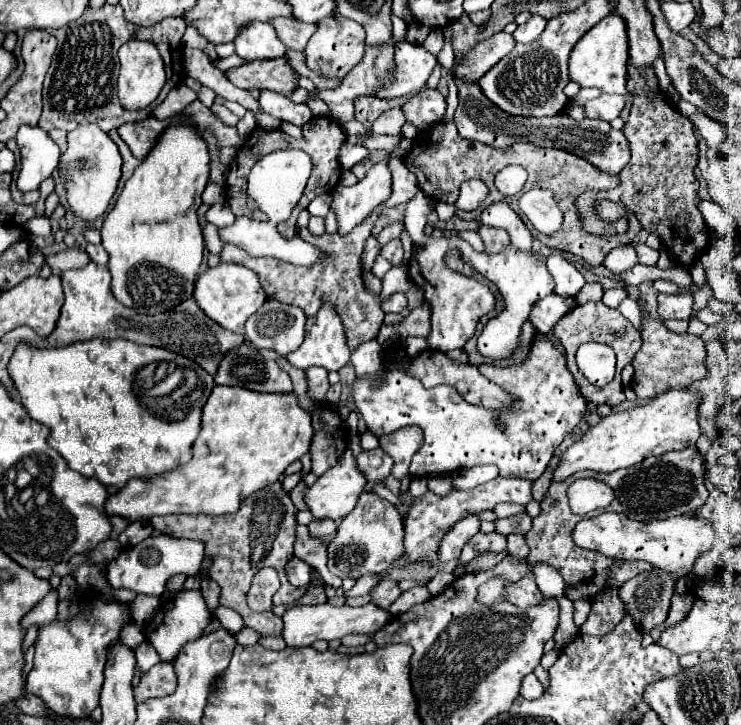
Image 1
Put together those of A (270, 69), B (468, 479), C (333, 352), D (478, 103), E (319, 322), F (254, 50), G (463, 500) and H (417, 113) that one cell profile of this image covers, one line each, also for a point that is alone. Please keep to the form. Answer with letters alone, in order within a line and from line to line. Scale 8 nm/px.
A
B
C E
D
F
G
H

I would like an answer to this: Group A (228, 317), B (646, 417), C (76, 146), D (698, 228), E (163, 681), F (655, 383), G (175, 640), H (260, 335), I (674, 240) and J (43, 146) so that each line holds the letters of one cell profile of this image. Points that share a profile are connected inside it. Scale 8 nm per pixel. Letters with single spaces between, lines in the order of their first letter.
A
B
C
D I
E
F
G
H
J

